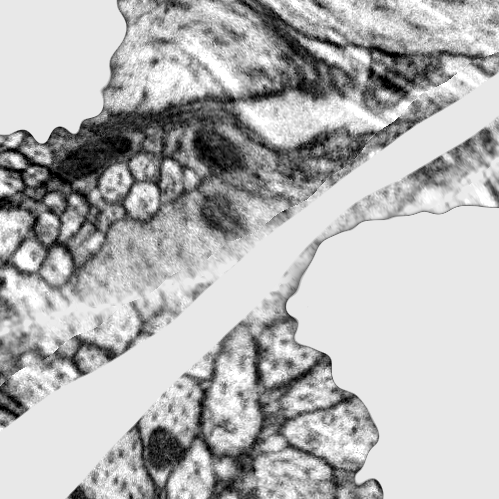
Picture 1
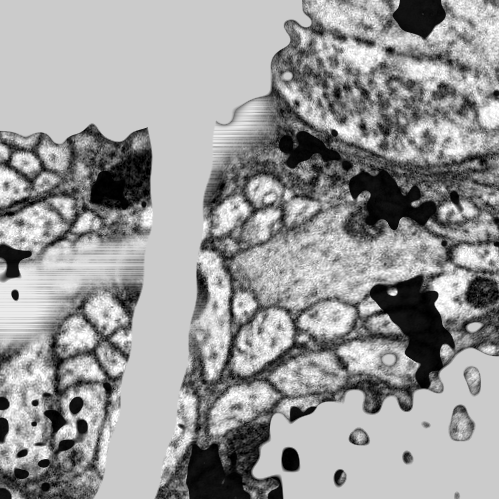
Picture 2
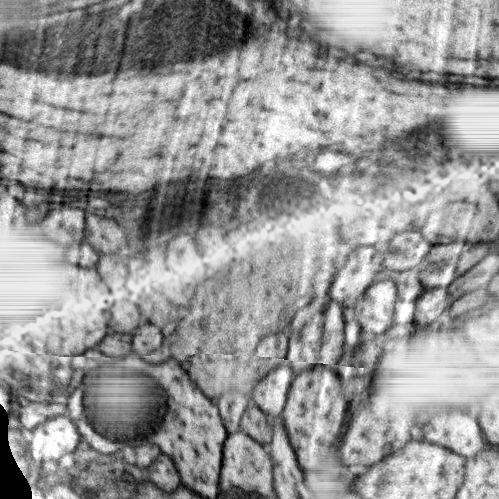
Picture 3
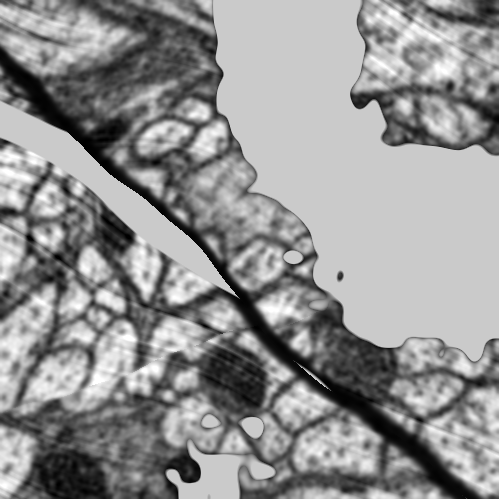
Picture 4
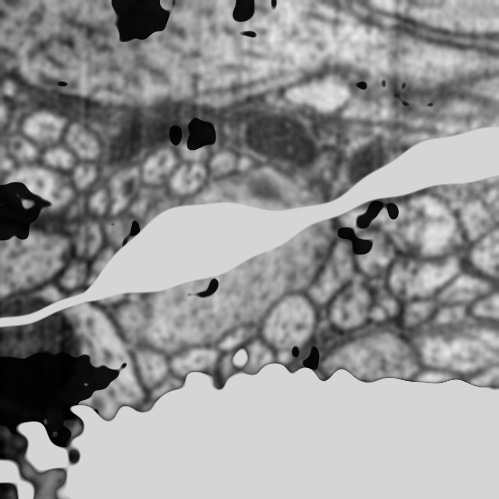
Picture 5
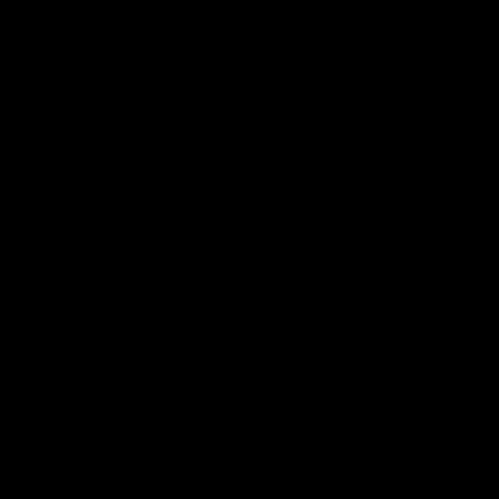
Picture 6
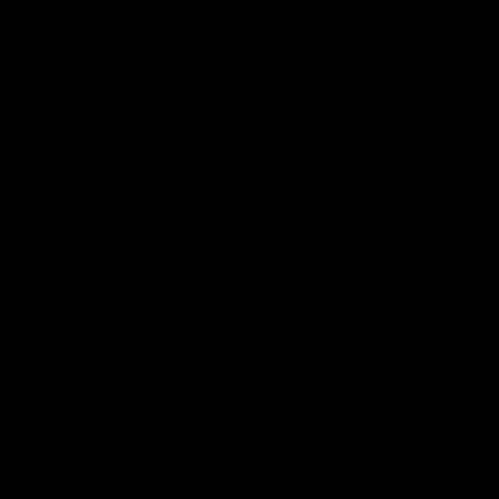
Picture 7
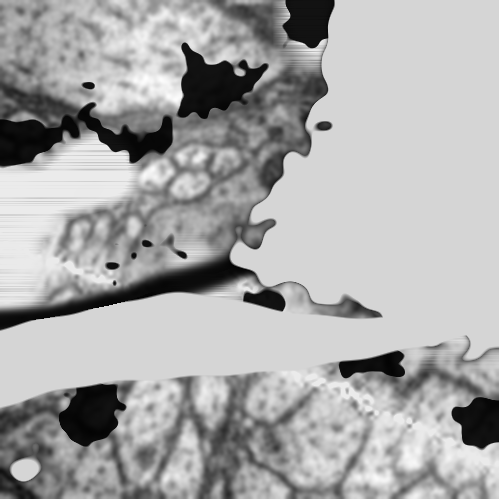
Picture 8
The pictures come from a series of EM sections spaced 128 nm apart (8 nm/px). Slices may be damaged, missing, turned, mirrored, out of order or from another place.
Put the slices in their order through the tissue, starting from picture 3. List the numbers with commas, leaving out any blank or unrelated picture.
3, 5, 1, 8, 2, 4

